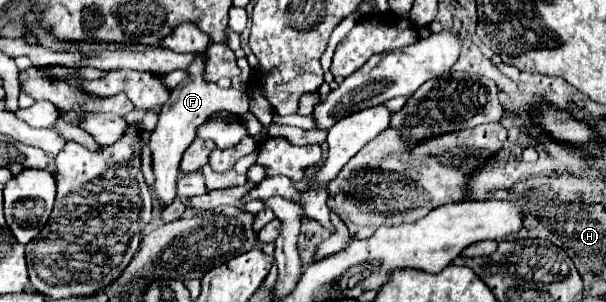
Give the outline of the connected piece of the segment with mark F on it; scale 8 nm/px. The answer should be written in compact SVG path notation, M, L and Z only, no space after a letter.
M198 53L196 59L186 67L190 77L170 91L172 97L168 97L168 105L164 105L164 109L160 109L158 123L150 135L150 149L152 149L154 175L156 175L152 193L158 197L160 209L168 207L176 197L176 175L178 175L180 159L182 159L182 153L186 151L186 147L194 141L196 129L216 111L226 109L226 111L232 111L238 115L244 115L248 111L246 91L220 89L216 83L204 81L204 65L206 65L206 57L204 57L204 53Z

